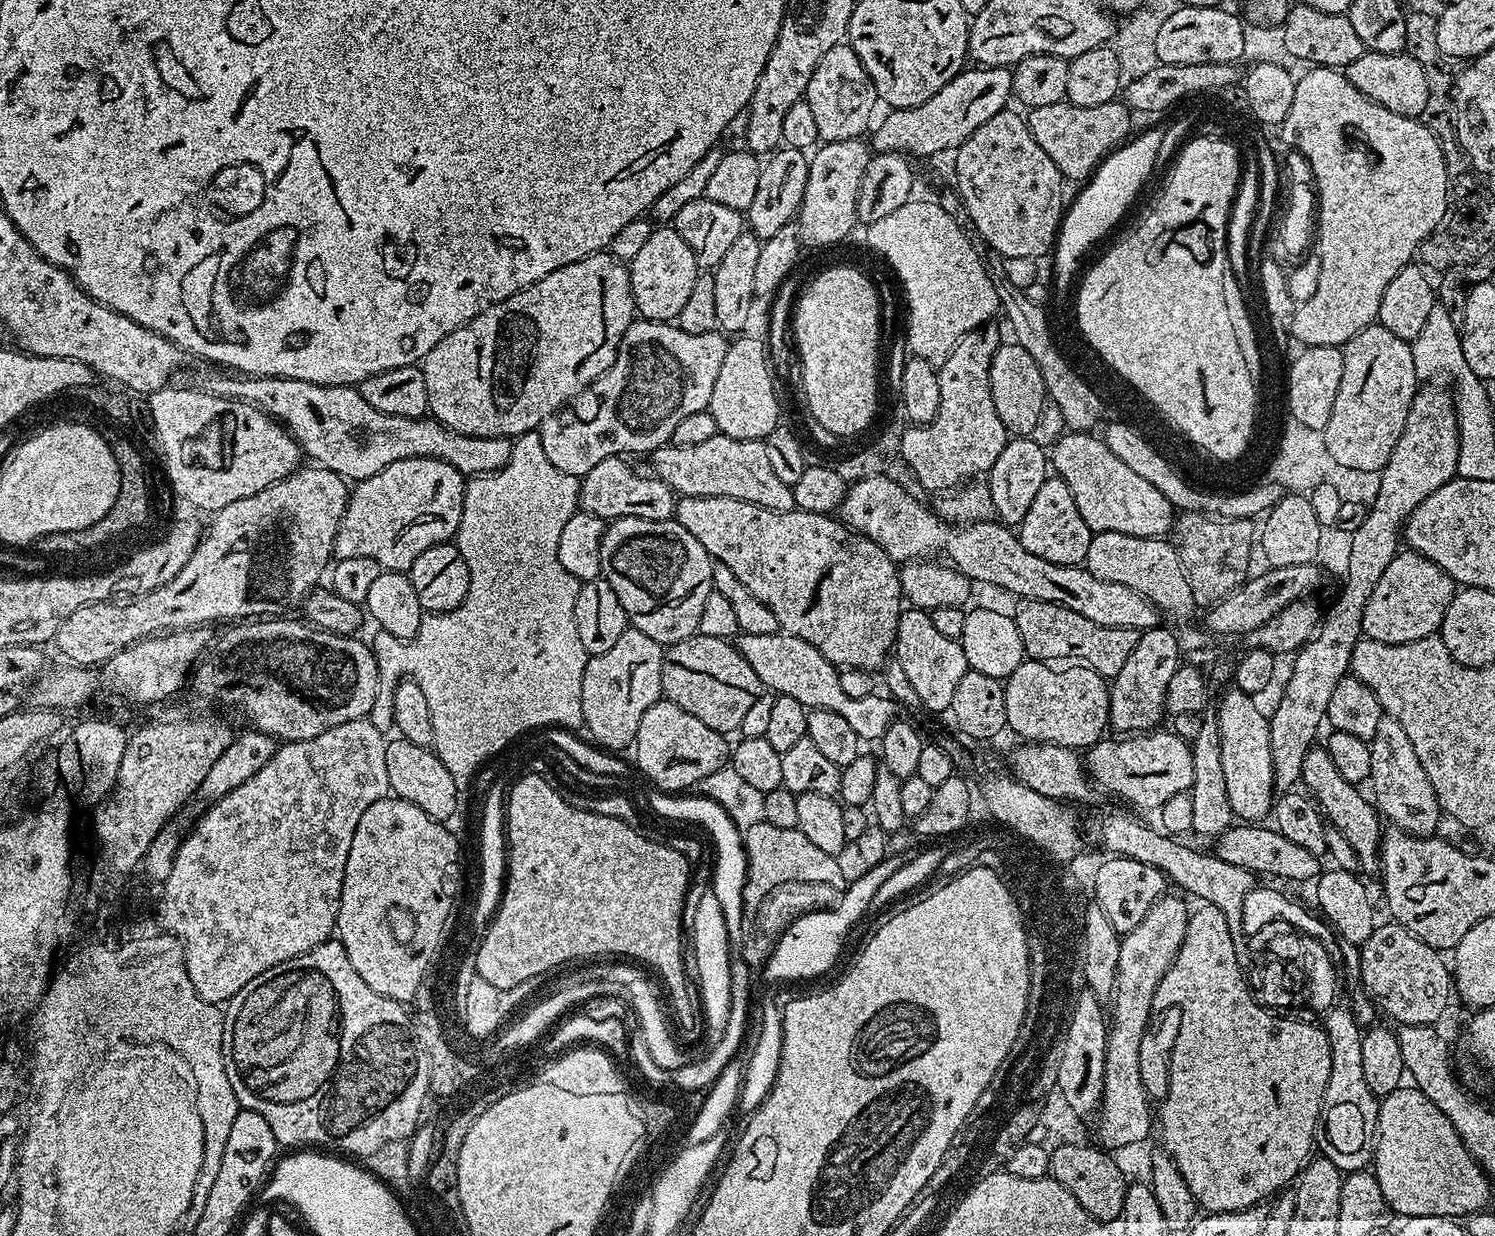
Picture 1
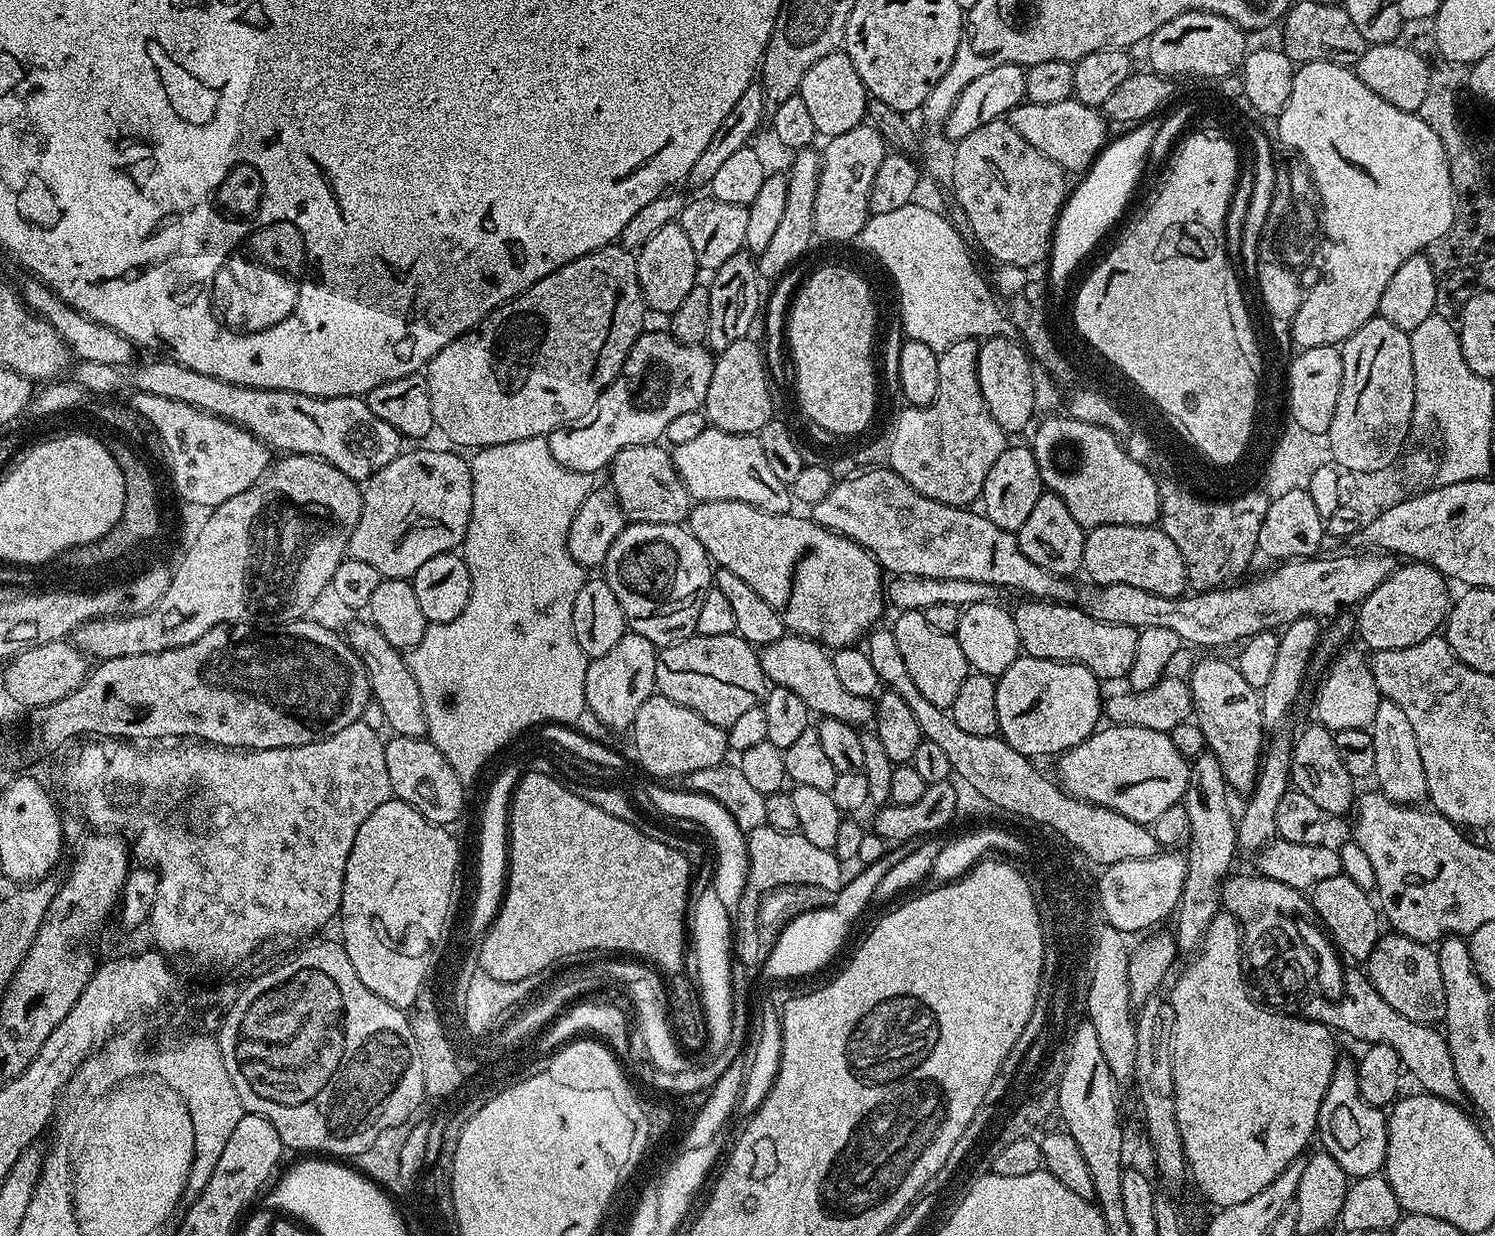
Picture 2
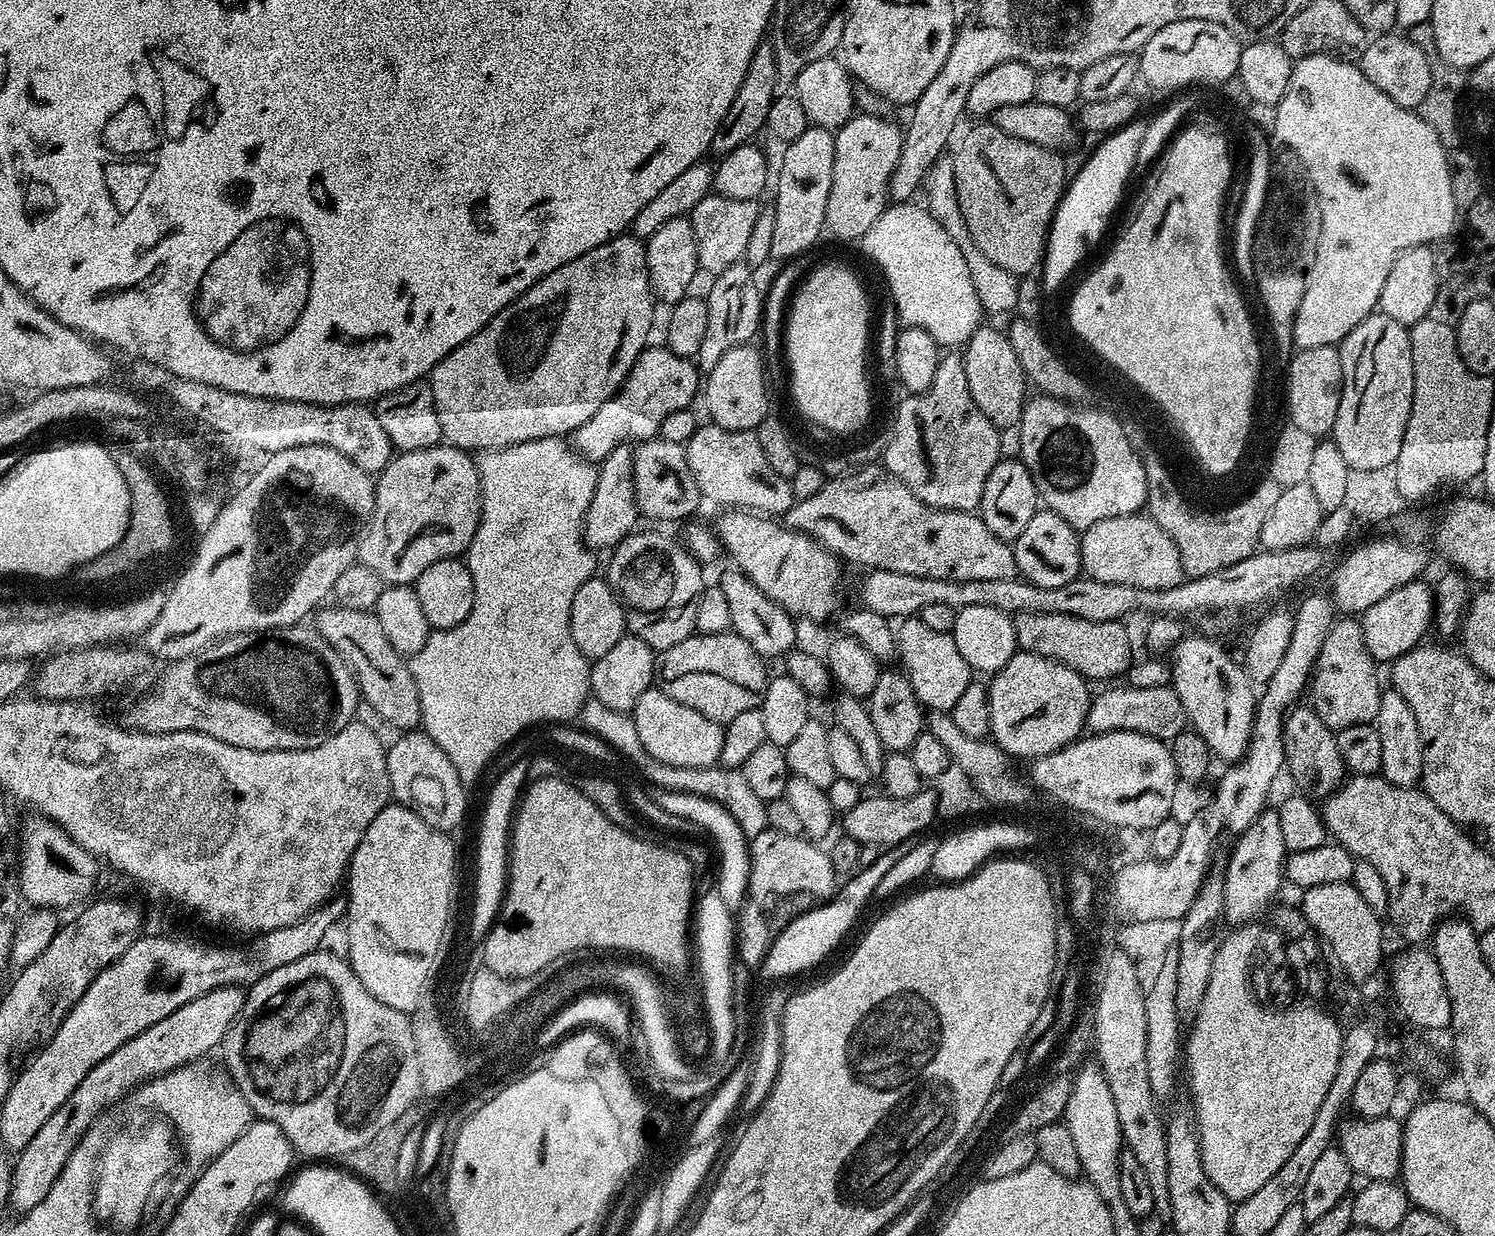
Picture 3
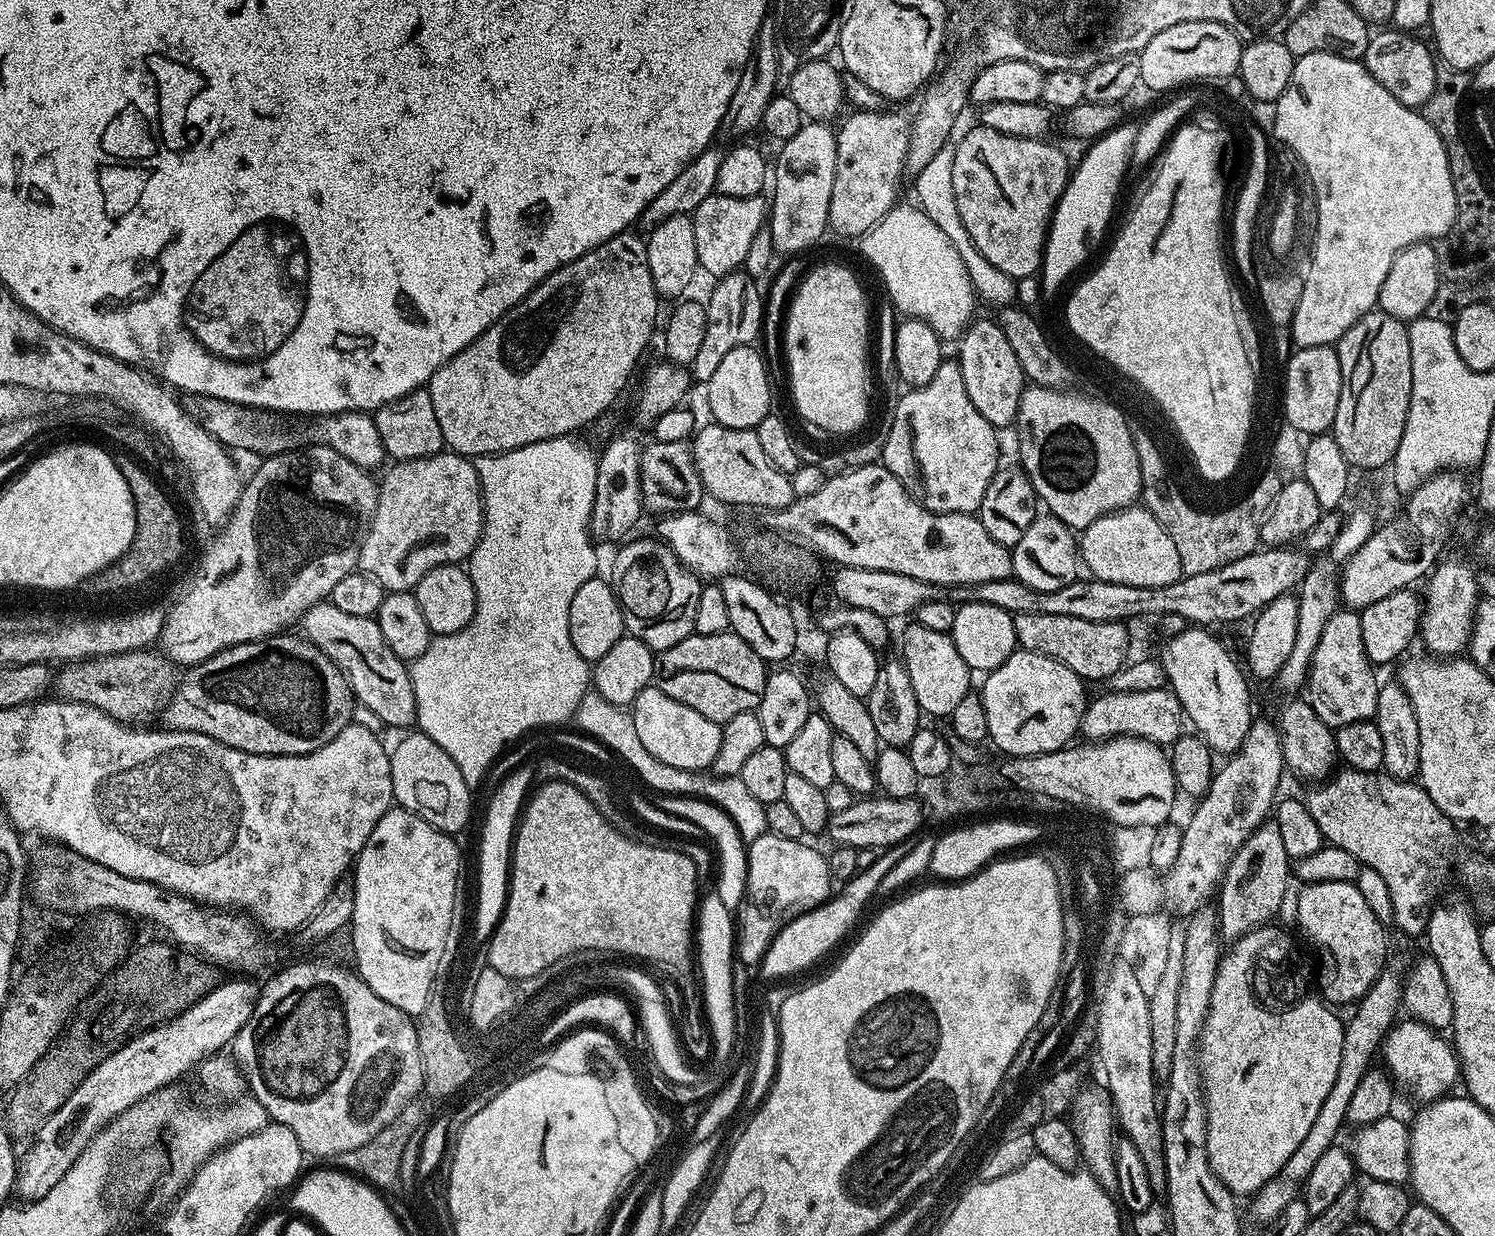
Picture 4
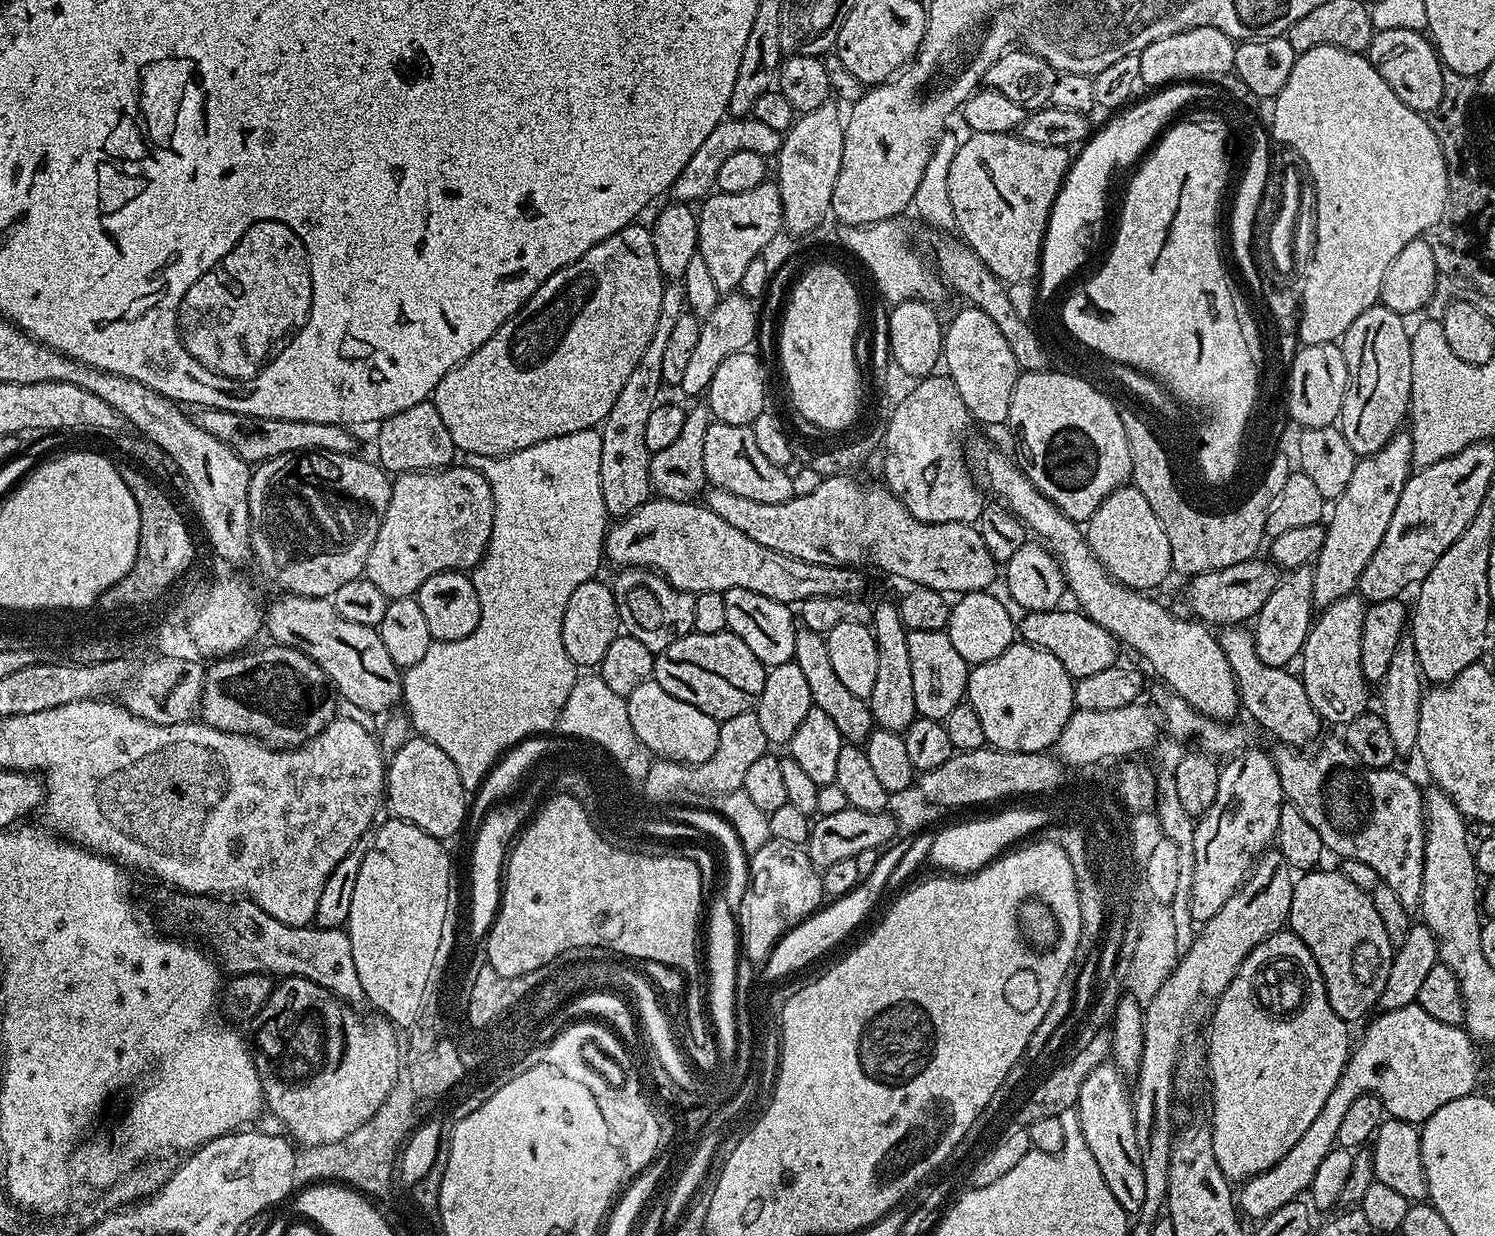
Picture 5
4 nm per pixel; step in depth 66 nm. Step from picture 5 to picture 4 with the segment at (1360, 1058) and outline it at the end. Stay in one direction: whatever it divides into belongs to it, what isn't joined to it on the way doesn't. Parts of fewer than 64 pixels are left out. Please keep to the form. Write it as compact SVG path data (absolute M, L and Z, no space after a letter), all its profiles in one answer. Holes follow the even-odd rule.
M1404 1018L1388 1029L1382 1041L1382 1056L1384 1052L1391 1079L1399 1087L1401 1084L1414 1099L1424 1100L1420 1102L1447 1097L1462 1076L1460 1057L1456 1055L1455 1047L1445 1037L1444 1041L1440 1036L1443 1035L1437 1029L1429 1028L1418 1020Z

